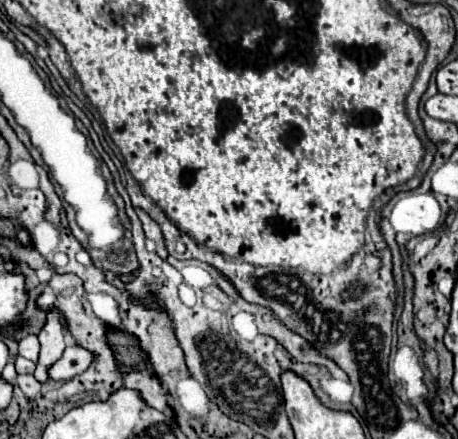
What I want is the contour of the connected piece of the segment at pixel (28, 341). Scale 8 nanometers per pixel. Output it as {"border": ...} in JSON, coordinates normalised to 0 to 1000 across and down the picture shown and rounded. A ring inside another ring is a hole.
{"border":[[[63,761],[55,765],[46,779],[41,779],[41,806],[50,815],[63,815],[72,825],[83,820],[83,768],[74,761]]]}

